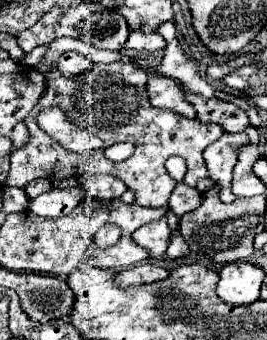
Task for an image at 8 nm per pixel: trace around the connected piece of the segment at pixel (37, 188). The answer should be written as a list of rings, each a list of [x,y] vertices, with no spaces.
[[[34,181],[34,183],[30,183],[30,185],[26,185],[26,195],[30,197],[30,199],[34,199],[34,197],[38,197],[38,195],[42,195],[42,193],[46,193],[46,191],[50,191],[52,189],[52,185],[50,183],[46,183],[46,181]]]

